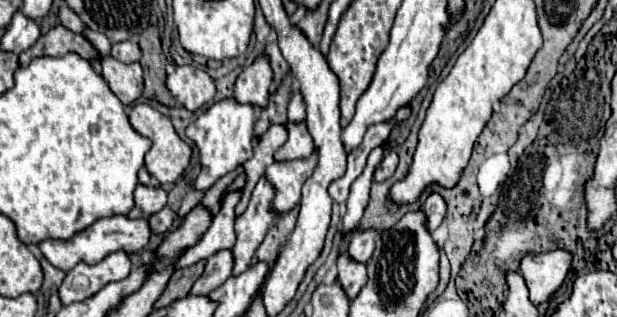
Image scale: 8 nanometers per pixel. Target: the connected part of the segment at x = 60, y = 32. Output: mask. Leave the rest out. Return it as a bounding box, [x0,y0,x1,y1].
[19,25,101,71]

